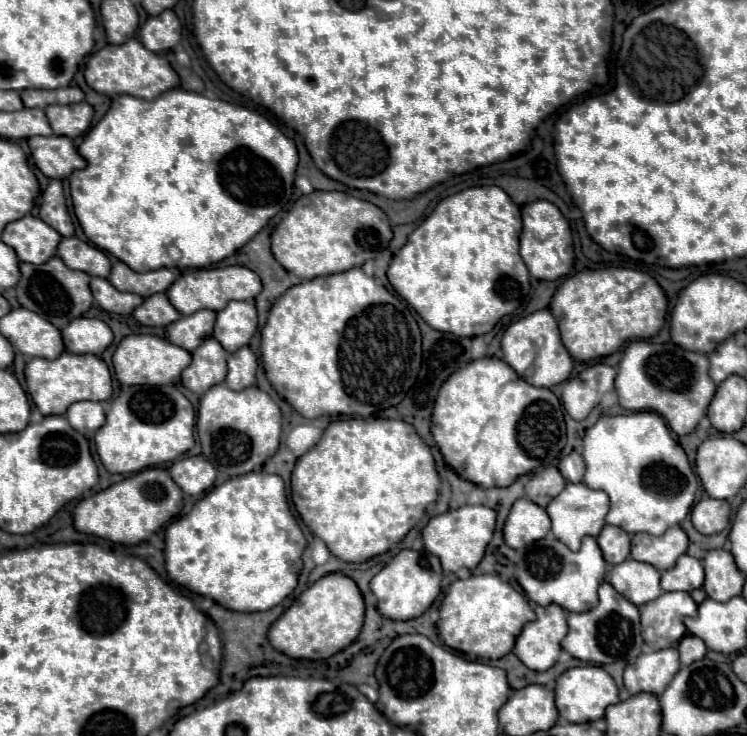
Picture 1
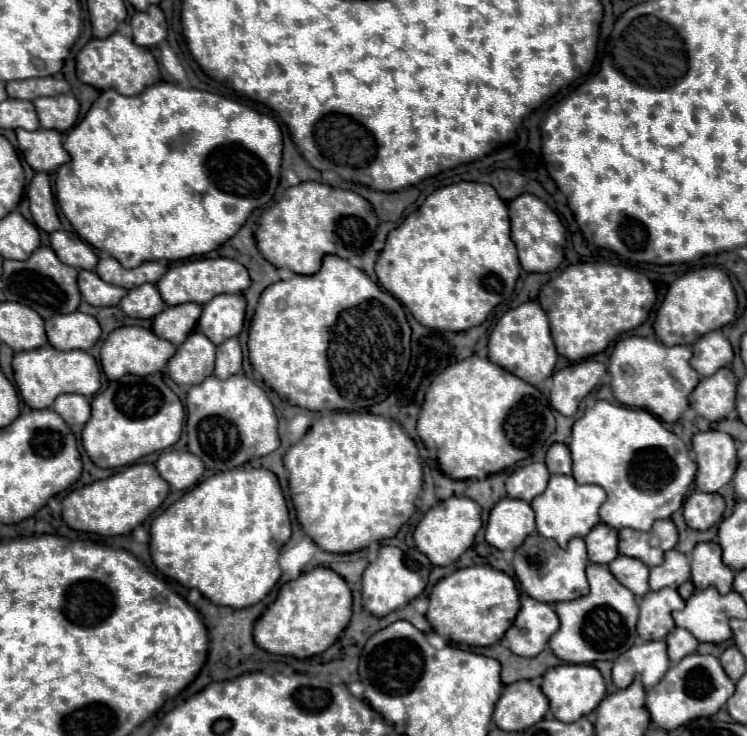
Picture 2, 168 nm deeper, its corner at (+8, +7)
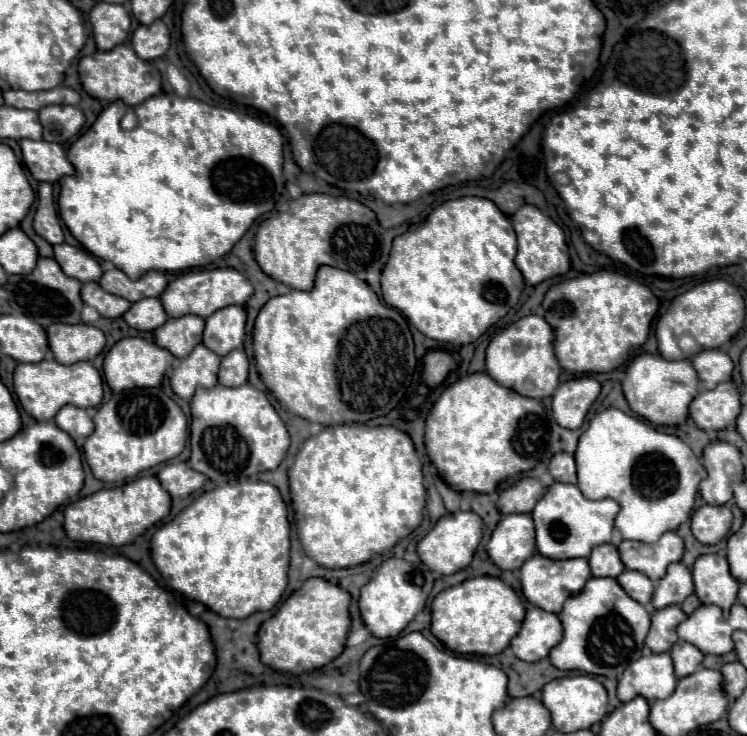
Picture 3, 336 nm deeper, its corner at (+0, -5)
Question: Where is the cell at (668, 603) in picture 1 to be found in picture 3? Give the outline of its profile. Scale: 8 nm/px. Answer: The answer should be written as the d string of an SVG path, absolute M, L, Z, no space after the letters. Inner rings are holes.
M668 606L662 610L656 610L652 614L652 626L646 636L646 646L652 652L668 652L672 644L678 640L676 626L686 620L686 614L680 610L680 606Z

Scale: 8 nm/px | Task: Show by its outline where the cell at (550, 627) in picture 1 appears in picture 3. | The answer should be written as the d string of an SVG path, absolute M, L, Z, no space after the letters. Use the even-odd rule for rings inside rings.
M528 608L520 632L512 638L512 652L524 662L538 662L562 640L562 624L556 614Z

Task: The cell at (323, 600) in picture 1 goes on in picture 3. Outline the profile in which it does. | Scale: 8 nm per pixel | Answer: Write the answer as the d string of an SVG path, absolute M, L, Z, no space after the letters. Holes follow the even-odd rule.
M324 578L306 580L302 588L290 594L290 598L280 606L280 610L260 626L260 660L274 670L290 674L302 674L326 666L344 650L346 634L350 630L348 604L350 594L340 586Z

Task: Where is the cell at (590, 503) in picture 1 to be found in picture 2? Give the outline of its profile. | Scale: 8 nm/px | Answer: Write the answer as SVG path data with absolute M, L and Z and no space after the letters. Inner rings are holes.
M552 476L548 488L532 500L538 534L554 538L560 544L560 548L568 548L568 542L572 538L584 538L600 522L598 508L604 504L604 500L606 492L596 484L578 484L572 476Z

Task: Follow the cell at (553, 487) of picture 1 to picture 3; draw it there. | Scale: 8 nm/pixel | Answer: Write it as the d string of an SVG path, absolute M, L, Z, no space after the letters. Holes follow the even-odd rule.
M522 478L504 490L496 502L500 514L530 514L536 500L544 496L546 488L536 478Z

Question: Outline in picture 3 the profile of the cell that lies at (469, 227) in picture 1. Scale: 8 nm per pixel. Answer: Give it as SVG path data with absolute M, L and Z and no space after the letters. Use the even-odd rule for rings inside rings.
M476 196L448 200L438 206L420 228L394 238L390 258L382 270L382 298L388 306L400 310L424 336L440 342L470 344L516 306L524 278L514 264L514 256L514 228L494 202Z

